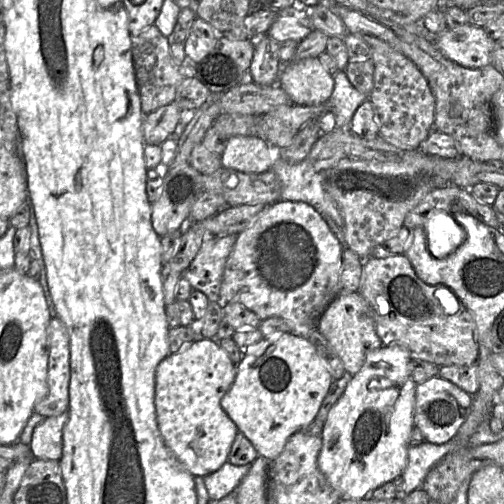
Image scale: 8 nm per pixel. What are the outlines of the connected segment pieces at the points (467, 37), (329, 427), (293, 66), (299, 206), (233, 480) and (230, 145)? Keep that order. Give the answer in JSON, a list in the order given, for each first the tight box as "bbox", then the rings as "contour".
[{"bbox":[430,24,496,67],"contour":[[[466,24],[455,29],[447,28],[438,36],[430,36],[447,59],[462,67],[491,65],[496,41],[481,27]]]},{"bbox":[318,346,417,498],"contour":[[[382,346],[370,351],[360,371],[353,375],[342,396],[330,409],[322,431],[318,466],[342,498],[365,498],[377,487],[402,475],[407,463],[408,438],[415,427],[417,384],[411,374],[412,362],[409,351],[402,346]]]},{"bbox":[278,58,334,105],"contour":[[[306,58],[282,65],[278,85],[294,105],[325,104],[334,89],[334,78],[322,66],[319,58]]]},{"bbox":[220,200,343,337],"contour":[[[283,200],[267,205],[236,236],[235,244],[225,263],[220,288],[221,301],[241,303],[261,320],[270,317],[282,318],[290,326],[290,333],[308,337],[313,330],[317,330],[321,315],[338,296],[343,251],[343,245],[312,206],[304,202]]]},{"bbox":[203,461,251,500],"contour":[[[226,461],[218,470],[203,476],[210,500],[220,500],[233,492],[251,468],[251,464],[233,465]]]},{"bbox":[220,136,282,174],"contour":[[[232,136],[220,156],[222,166],[243,173],[260,174],[271,169],[273,152],[282,148],[272,148],[261,138]]]}]

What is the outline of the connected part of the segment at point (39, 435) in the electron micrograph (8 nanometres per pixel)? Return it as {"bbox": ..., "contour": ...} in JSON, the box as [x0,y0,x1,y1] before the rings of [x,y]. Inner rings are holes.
{"bbox":[29,412,68,461],"contour":[[[68,412],[45,418],[38,424],[29,444],[35,459],[59,461],[62,456],[62,432]]]}

